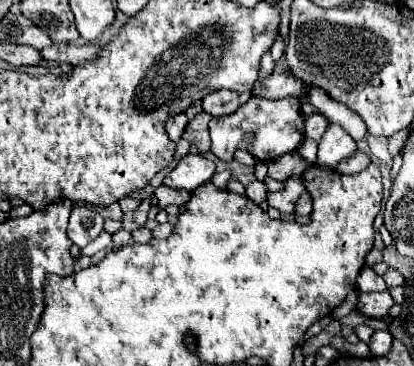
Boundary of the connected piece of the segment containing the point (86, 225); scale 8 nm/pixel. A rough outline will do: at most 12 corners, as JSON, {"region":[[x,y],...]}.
{"region":[[90,206],[72,208],[68,236],[84,248],[102,232],[104,218]]}

